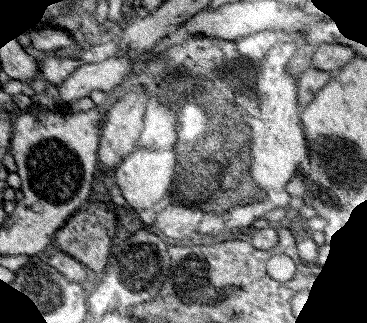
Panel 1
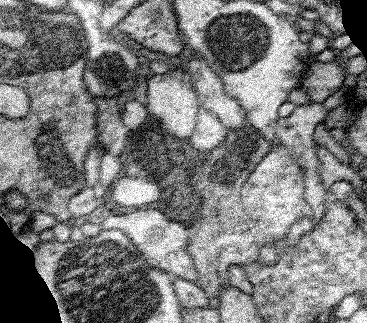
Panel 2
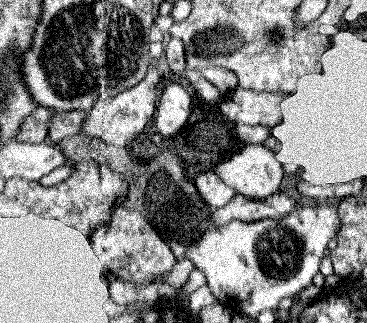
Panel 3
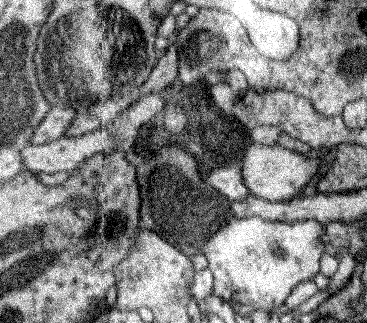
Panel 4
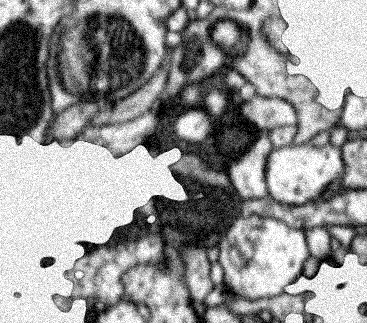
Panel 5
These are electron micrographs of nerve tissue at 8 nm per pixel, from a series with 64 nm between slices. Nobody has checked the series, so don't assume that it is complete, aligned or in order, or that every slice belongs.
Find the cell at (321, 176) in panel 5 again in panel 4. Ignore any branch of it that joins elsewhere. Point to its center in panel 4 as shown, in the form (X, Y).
(276, 174)

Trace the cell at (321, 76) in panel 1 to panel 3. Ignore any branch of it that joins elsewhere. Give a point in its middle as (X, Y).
(70, 124)

